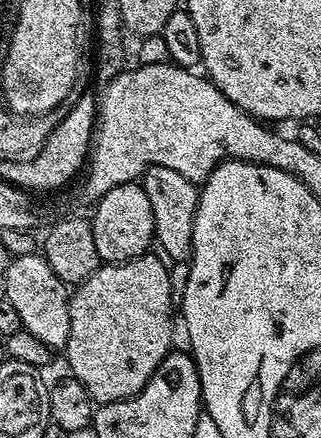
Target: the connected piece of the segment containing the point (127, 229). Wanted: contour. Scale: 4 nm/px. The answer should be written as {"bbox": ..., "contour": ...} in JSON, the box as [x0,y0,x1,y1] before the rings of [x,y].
{"bbox":[91,182,155,264],"contour":[[[140,182],[115,185],[115,189],[100,196],[96,203],[91,222],[102,264],[125,263],[150,250],[150,244],[155,239],[155,217],[151,213],[151,201],[147,201],[147,193]]]}

